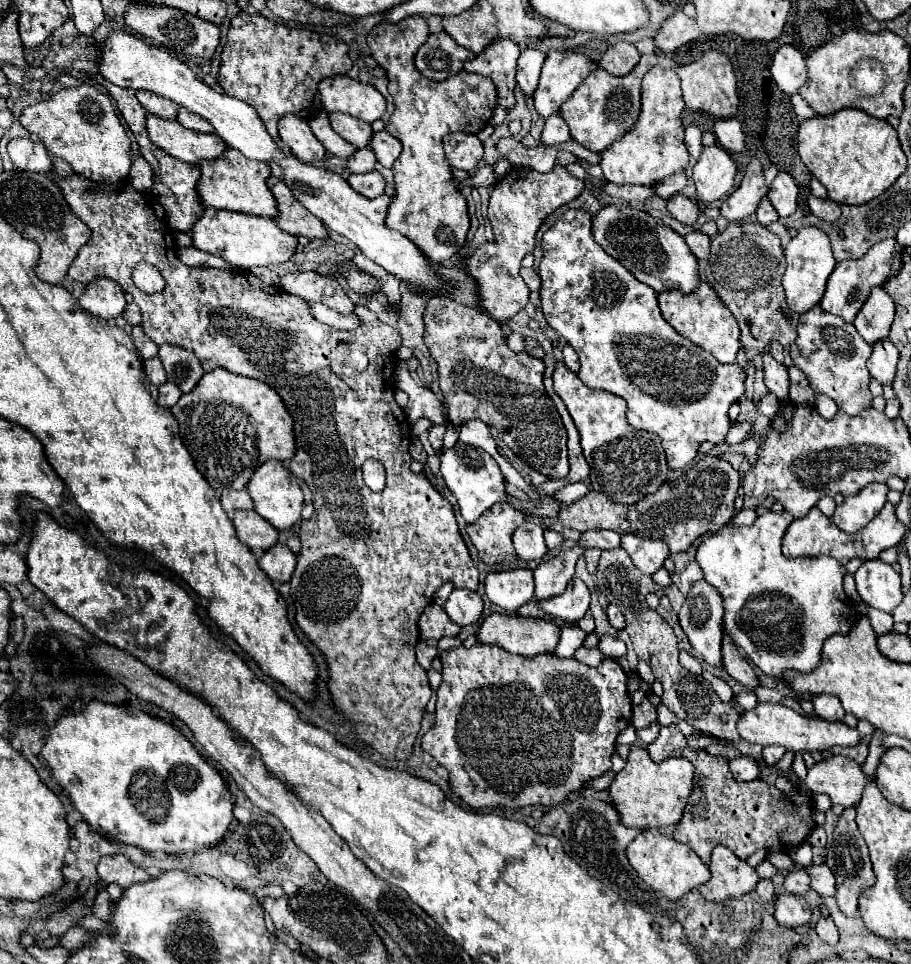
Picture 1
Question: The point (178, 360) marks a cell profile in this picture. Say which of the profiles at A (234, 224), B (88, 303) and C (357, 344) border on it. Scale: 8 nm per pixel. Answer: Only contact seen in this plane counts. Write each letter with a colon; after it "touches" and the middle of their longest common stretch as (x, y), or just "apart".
A: apart
B: apart
C: touches (186, 350)

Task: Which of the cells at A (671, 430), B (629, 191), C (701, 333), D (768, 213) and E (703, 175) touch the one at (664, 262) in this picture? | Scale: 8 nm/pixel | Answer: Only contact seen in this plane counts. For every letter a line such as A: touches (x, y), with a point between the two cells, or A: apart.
A: touches (617, 260)
B: touches (633, 204)
C: touches (680, 291)
D: apart
E: apart

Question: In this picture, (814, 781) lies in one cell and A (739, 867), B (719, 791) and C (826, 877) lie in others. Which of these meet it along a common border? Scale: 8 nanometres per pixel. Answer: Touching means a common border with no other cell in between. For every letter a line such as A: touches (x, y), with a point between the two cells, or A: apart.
A: apart
B: touches (808, 790)
C: apart

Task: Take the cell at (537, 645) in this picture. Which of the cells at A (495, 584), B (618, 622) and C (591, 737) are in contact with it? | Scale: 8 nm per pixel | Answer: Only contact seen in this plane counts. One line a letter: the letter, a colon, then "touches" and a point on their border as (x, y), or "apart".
A: touches (509, 611)
B: apart
C: touches (514, 653)

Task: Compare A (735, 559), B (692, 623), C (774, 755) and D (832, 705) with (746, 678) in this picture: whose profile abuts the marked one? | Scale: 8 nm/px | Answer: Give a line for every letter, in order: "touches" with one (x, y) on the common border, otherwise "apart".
A: touches (738, 647)
B: touches (720, 647)
C: apart
D: apart

